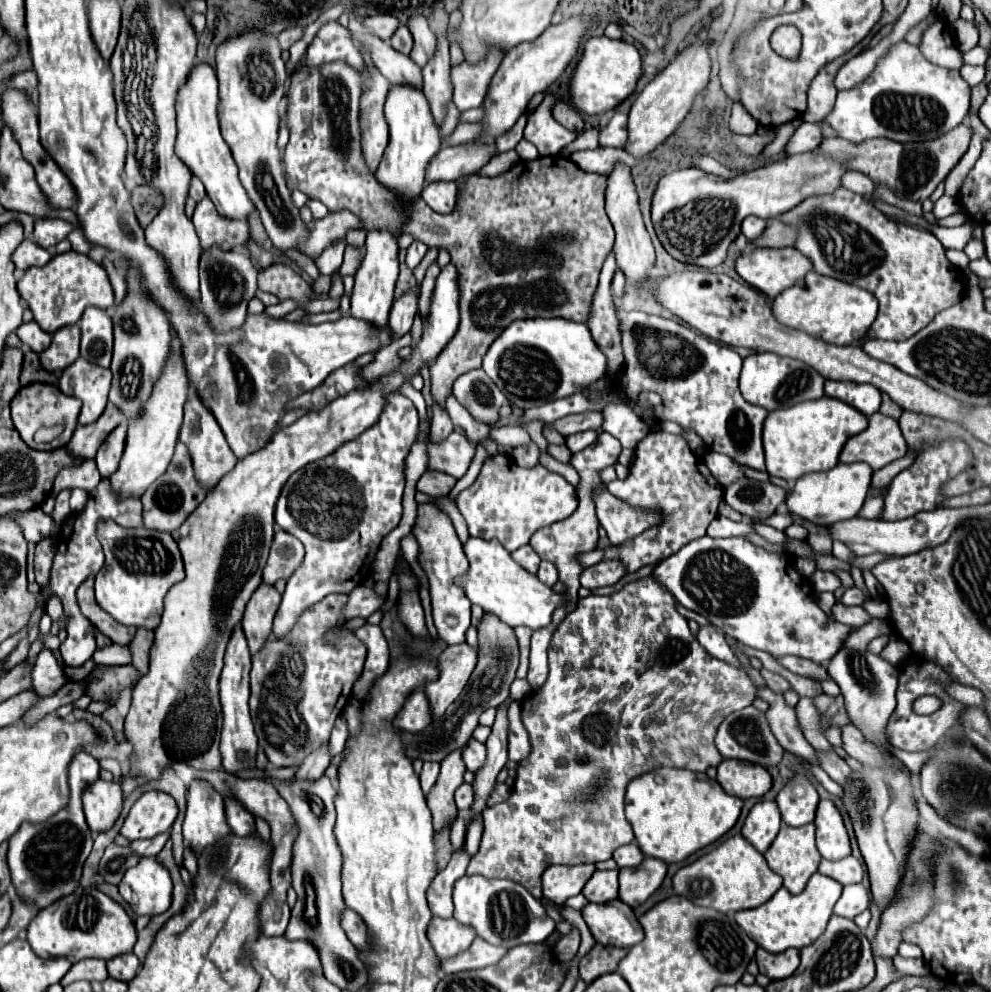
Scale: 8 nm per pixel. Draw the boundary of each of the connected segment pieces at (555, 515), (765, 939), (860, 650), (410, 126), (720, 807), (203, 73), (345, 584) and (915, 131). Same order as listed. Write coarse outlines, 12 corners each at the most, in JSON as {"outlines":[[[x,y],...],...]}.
{"outlines":[[[484,462],[456,506],[470,536],[508,552],[576,510],[540,464]],[[816,872],[802,894],[782,886],[738,926],[768,952],[812,944],[842,894]],[[884,620],[852,630],[828,662],[852,724],[884,736],[896,708],[898,670],[868,642]],[[394,84],[376,170],[406,200],[424,188],[440,134],[424,92]],[[686,768],[626,790],[640,850],[682,862],[736,824],[742,798]],[[196,64],[176,100],[176,154],[220,216],[256,208],[222,138],[216,72]],[[406,396],[296,470],[276,524],[304,544],[276,638],[366,578],[402,518]],[[900,42],[838,92],[838,138],[934,140],[962,124],[970,84]]]}

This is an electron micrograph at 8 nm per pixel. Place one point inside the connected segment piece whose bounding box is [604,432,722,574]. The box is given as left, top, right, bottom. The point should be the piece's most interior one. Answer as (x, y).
(665, 475)

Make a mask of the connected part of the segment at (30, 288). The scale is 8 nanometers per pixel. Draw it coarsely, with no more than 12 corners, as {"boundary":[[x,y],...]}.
{"boundary":[[74,250],[18,282],[44,332],[112,308],[106,270]]}

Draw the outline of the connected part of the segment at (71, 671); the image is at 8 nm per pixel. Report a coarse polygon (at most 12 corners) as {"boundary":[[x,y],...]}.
{"boundary":[[94,660],[80,668],[65,666],[64,673],[70,680],[80,682],[92,670]]}

